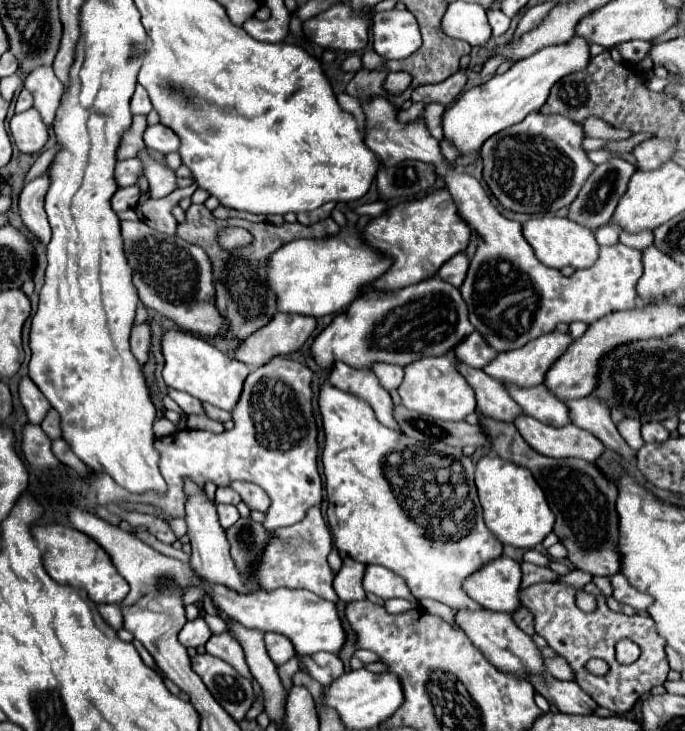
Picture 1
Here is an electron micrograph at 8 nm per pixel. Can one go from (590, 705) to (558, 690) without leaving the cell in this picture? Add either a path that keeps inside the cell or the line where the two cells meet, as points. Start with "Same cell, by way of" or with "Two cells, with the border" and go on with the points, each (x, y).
Same cell, by way of (572, 691)

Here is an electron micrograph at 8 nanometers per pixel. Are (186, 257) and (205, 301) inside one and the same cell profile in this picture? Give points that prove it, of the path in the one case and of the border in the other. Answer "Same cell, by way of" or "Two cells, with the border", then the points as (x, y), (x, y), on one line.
Same cell, by way of (200, 297)

